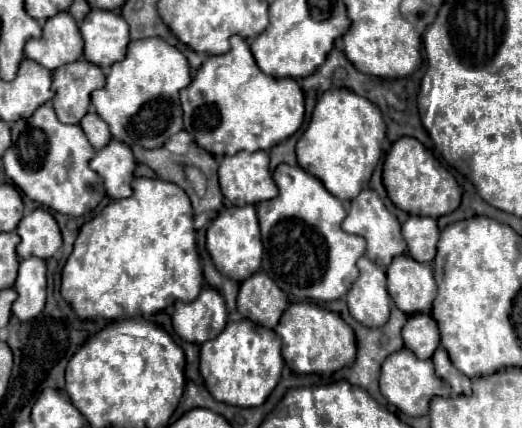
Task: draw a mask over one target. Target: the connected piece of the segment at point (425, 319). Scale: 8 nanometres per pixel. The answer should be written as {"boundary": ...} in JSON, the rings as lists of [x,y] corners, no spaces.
{"boundary":[[[413,314],[403,326],[405,348],[413,350],[417,358],[431,358],[439,346],[437,322],[429,314]]]}

